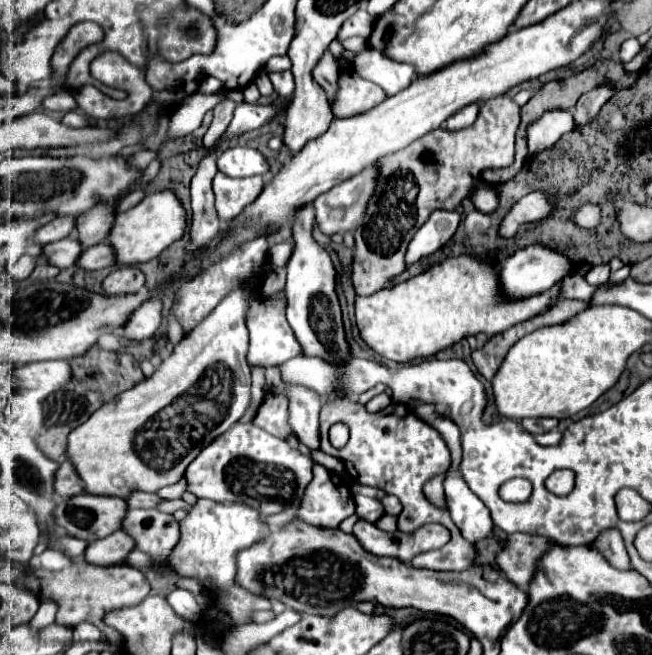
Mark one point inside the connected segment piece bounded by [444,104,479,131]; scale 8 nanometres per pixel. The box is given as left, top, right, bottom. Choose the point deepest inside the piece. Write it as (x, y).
(460, 119)

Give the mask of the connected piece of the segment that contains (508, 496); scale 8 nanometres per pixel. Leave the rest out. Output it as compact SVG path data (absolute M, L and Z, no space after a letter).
M510 479L500 487L500 497L510 503L522 503L530 497L530 483L526 479Z

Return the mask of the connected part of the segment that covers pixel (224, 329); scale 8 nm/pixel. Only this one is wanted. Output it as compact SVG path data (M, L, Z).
M232 289L196 327L192 327L184 337L182 341L174 347L172 355L168 359L162 361L162 365L154 371L152 377L140 381L138 385L134 385L132 389L116 395L112 401L104 403L100 409L96 409L86 423L78 425L74 431L70 431L68 435L68 445L66 445L66 455L70 459L70 463L74 465L78 477L82 479L84 487L88 493L92 495L114 495L114 497L120 497L120 499L126 499L132 491L146 491L146 493L156 493L160 491L162 487L166 485L172 485L172 483L178 483L182 479L182 471L186 469L186 465L194 459L194 455L198 455L198 451L210 443L210 439L214 439L214 435L220 435L222 431L226 431L226 427L230 427L232 423L236 423L250 407L250 365L246 361L246 353L248 353L248 327L246 327L246 315L248 315L248 309L250 309L250 295L246 295L246 291L242 289Z

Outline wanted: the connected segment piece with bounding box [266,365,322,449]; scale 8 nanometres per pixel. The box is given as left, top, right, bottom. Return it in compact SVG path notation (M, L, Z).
M266 367L266 383L268 391L272 393L284 393L288 399L288 423L296 437L308 447L308 449L320 449L320 433L318 433L318 415L322 407L322 397L304 387L304 385L292 385L286 383L280 375L280 367Z

